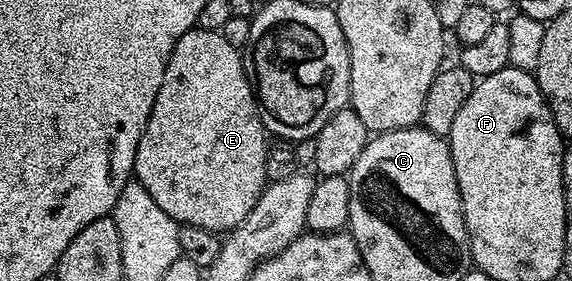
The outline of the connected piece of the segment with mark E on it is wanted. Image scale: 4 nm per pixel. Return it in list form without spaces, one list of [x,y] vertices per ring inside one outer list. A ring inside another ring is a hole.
[[[193,28],[188,30],[172,47],[172,55],[166,64],[164,71],[164,83],[160,83],[160,91],[156,95],[156,103],[150,112],[148,123],[140,135],[140,143],[136,147],[136,159],[134,160],[133,176],[152,195],[153,201],[166,212],[173,221],[178,222],[179,226],[191,225],[192,227],[204,227],[208,231],[222,235],[231,229],[235,229],[256,207],[263,189],[266,188],[268,180],[265,171],[265,157],[268,144],[268,134],[262,125],[262,114],[258,99],[254,95],[254,87],[250,83],[250,77],[246,73],[246,62],[243,54],[220,31],[208,31],[207,29]]]

